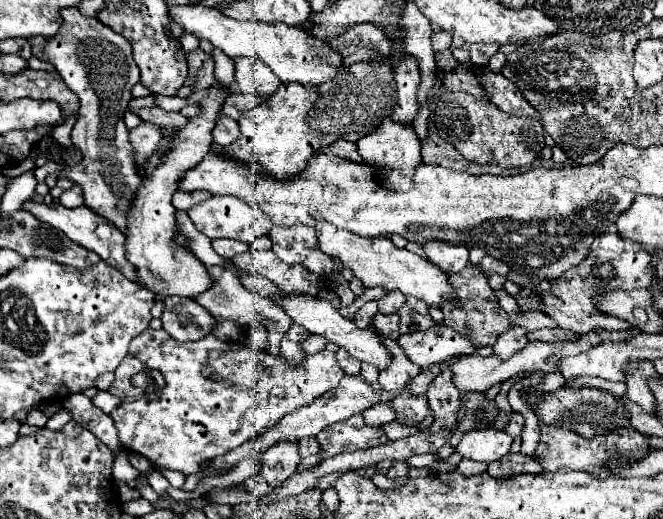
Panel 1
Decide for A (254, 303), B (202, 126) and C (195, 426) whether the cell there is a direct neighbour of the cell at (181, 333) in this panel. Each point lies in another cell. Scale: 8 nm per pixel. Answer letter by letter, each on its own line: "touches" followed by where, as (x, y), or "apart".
A: touches (206, 310)
B: touches (180, 297)
C: touches (183, 341)

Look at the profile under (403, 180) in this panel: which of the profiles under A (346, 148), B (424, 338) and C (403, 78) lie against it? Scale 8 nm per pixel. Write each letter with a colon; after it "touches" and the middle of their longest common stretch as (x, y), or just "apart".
A: touches (359, 152)
B: apart
C: touches (399, 121)

